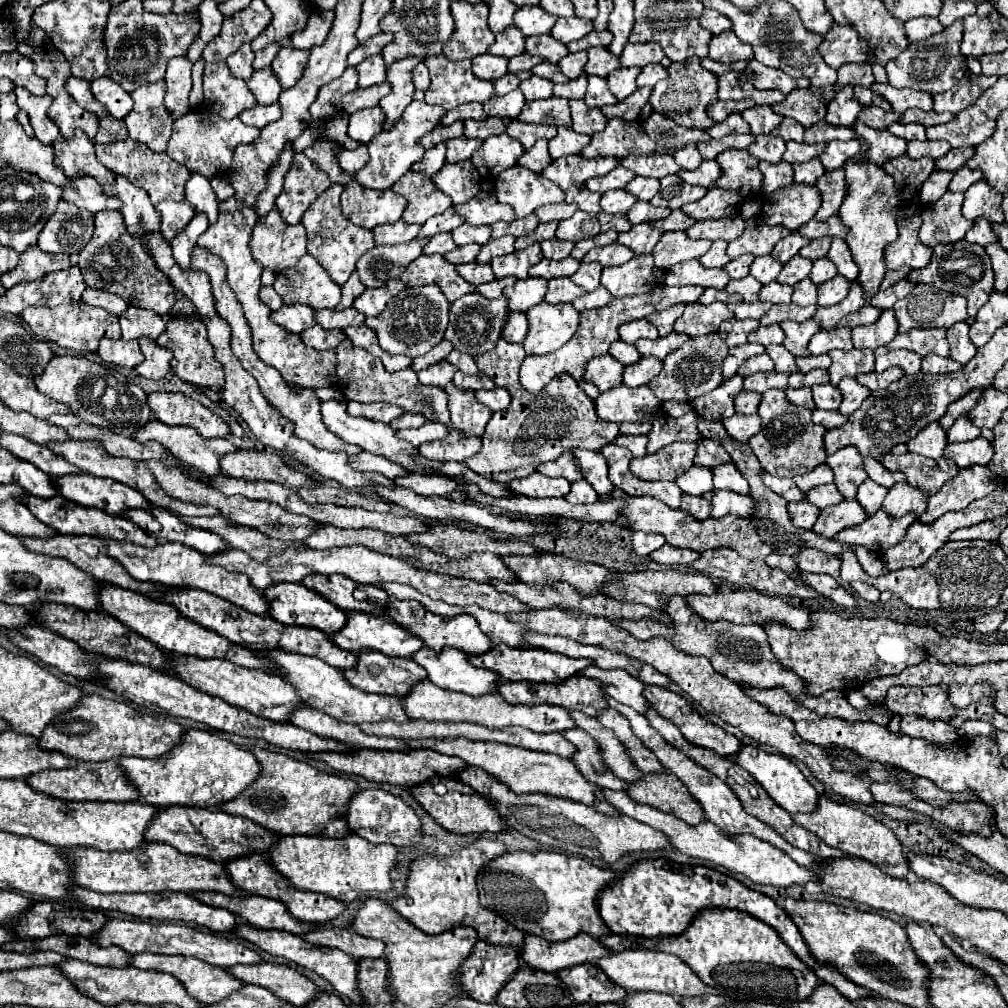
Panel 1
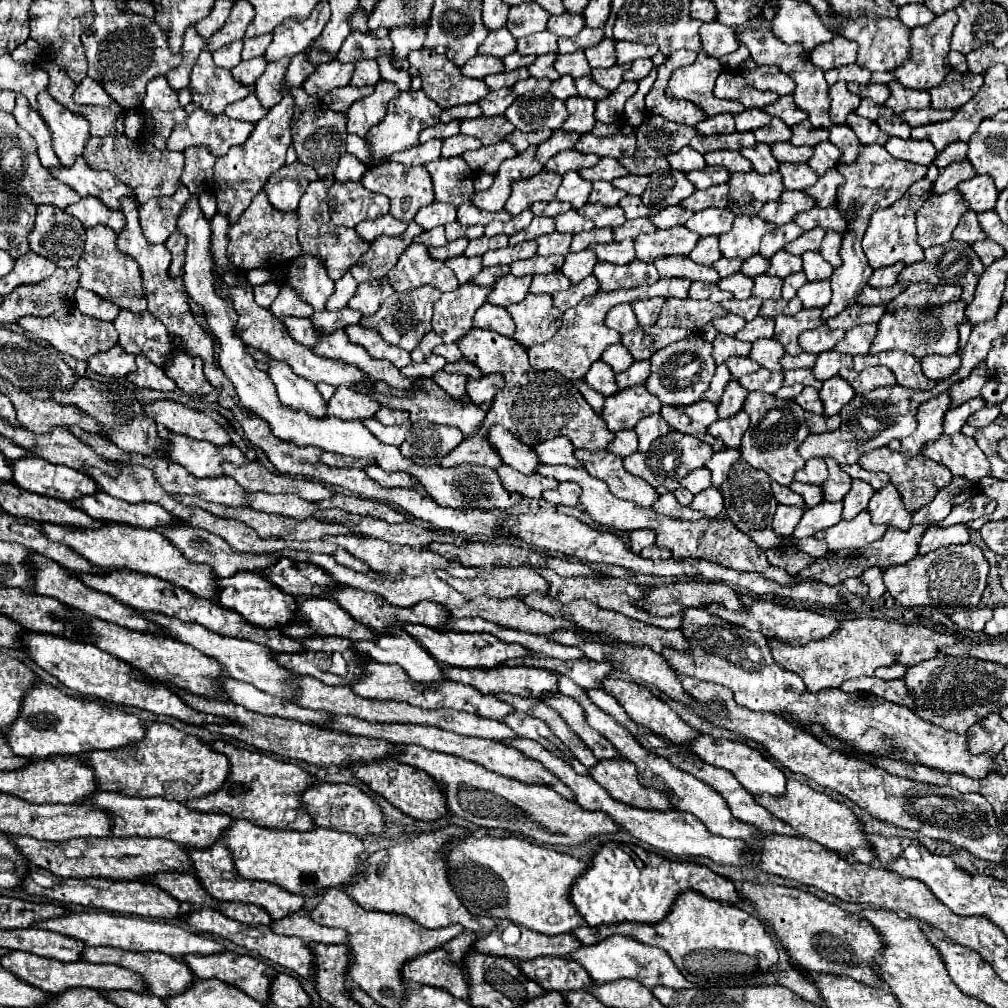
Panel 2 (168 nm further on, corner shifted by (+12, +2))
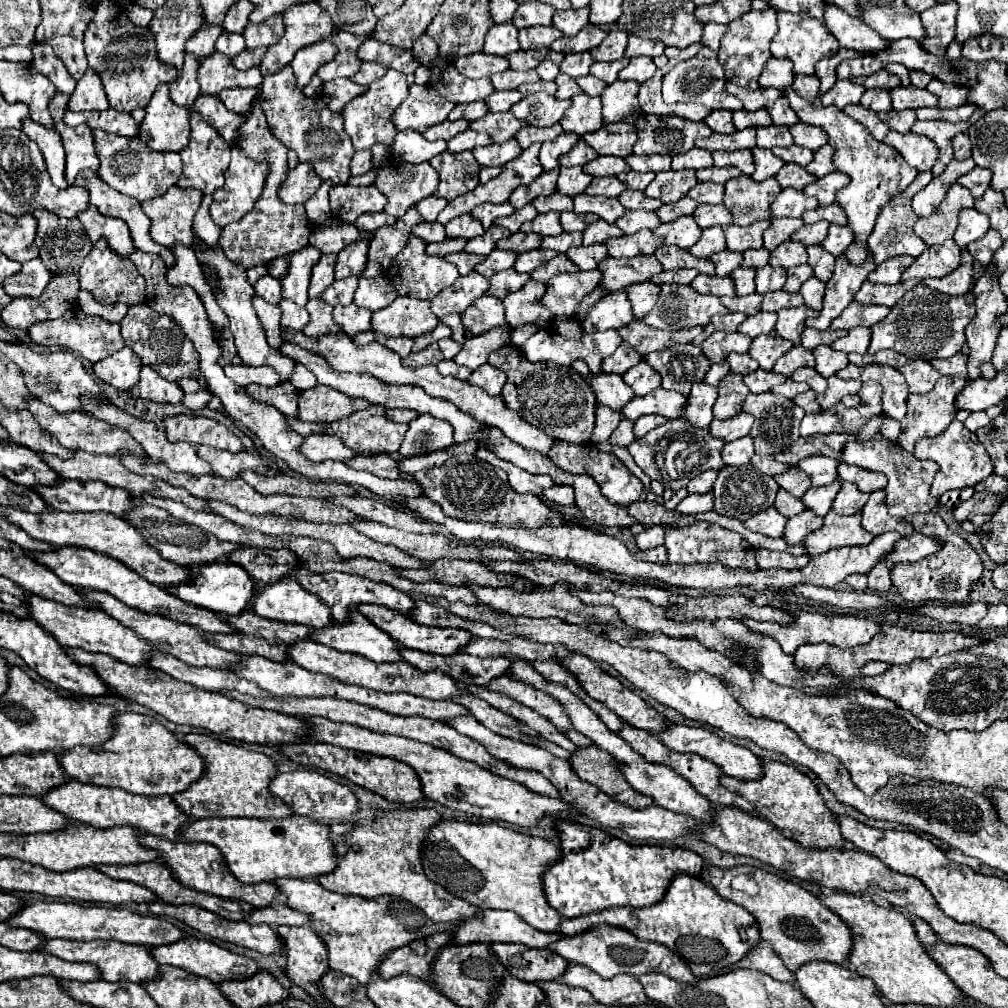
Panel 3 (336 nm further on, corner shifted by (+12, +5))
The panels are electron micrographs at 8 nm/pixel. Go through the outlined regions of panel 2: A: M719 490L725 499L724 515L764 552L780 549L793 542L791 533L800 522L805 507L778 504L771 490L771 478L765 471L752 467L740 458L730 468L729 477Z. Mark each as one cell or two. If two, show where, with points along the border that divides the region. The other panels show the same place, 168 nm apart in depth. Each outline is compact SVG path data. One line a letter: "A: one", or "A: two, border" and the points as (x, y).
A: two, border (778, 504), (772, 516), (771, 527), (779, 535), (790, 535)

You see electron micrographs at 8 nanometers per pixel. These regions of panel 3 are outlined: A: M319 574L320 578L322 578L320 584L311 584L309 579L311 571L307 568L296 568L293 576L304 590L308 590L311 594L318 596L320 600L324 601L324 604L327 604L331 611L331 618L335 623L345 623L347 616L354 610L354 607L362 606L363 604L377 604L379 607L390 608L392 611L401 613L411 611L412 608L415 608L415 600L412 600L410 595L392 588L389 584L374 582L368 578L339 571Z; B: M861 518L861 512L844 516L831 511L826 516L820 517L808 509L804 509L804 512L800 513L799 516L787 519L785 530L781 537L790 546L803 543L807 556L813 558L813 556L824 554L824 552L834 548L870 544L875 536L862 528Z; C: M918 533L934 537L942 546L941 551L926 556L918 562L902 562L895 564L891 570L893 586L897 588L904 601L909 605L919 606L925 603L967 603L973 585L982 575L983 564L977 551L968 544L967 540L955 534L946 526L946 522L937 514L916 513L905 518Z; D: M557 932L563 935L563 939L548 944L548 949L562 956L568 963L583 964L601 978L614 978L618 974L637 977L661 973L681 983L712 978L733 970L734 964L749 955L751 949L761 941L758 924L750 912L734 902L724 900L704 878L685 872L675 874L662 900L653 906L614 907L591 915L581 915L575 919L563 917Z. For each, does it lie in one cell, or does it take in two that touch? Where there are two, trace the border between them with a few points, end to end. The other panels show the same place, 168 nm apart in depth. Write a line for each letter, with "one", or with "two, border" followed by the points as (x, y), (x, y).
A: one
B: two, border (823, 517), (823, 522), (820, 526), (812, 531), (803, 542)
C: one
D: two, border (563, 936), (576, 935), (598, 923), (623, 927), (641, 939), (669, 947), (697, 978)

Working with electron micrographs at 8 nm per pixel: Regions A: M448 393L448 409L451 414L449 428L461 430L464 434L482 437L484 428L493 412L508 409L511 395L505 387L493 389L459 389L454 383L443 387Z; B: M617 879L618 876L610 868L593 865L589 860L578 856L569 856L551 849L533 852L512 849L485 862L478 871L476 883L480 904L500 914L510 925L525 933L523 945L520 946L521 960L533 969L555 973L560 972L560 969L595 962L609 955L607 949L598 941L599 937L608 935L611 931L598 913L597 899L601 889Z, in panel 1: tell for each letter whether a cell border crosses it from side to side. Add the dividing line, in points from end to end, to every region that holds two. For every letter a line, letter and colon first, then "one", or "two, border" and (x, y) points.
A: two, border (475, 391), (474, 396), (493, 411)
B: two, border (525, 934), (530, 932), (548, 940), (559, 941), (582, 931), (587, 932), (597, 940)

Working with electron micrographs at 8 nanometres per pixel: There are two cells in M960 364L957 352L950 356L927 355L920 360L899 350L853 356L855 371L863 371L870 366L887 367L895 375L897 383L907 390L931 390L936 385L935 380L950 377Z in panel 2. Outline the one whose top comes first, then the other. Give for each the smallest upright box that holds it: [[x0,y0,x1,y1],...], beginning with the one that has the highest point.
[[853,351,936,390],[920,353,961,379]]

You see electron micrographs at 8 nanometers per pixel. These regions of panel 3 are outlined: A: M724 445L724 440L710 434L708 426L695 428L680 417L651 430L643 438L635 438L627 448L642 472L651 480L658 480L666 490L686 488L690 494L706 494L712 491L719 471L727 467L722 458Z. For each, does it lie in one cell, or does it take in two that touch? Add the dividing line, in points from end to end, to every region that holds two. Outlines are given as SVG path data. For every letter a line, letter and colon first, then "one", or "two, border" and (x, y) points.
A: two, border (718, 471), (715, 469), (704, 470), (694, 477), (686, 487)

